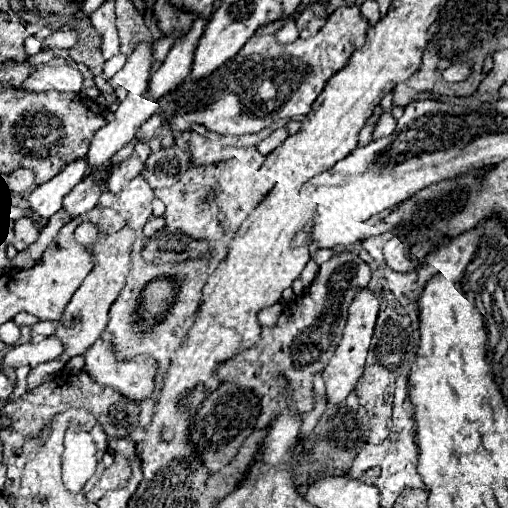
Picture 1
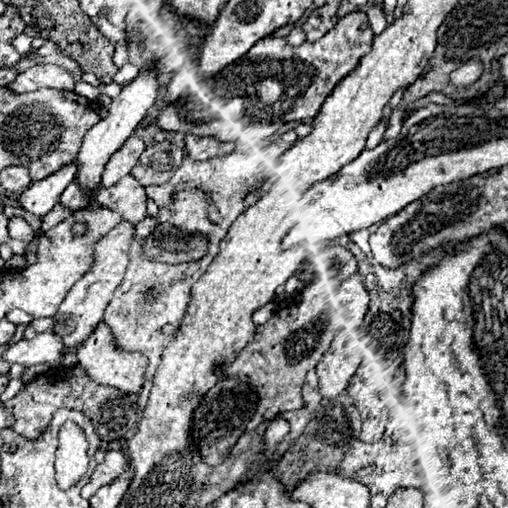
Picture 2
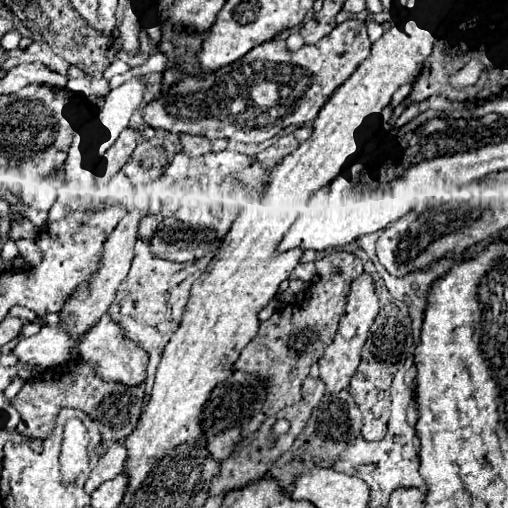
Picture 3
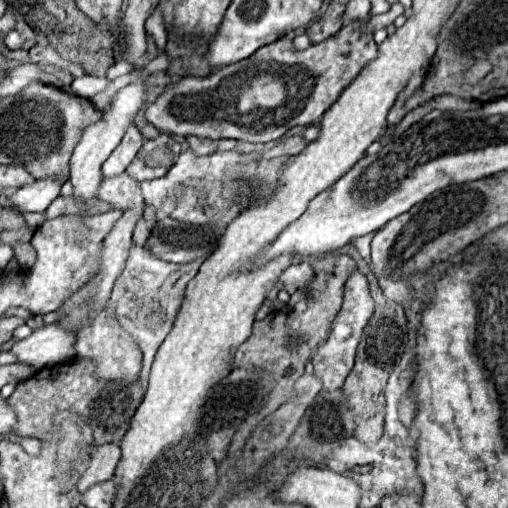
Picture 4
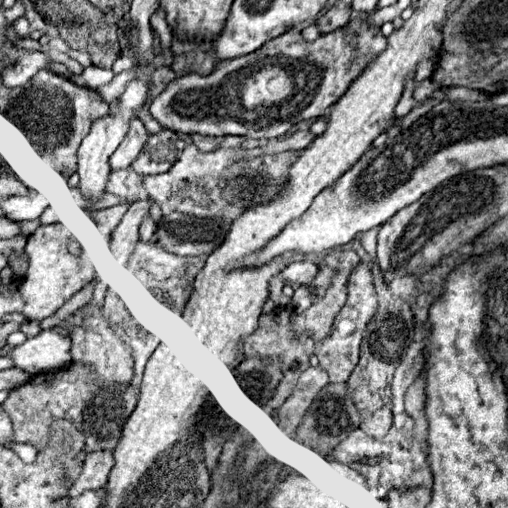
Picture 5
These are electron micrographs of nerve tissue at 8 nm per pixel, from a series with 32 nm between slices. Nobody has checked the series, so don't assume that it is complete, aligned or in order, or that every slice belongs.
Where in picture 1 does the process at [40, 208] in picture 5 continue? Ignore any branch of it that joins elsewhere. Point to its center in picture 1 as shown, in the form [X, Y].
[47, 198]

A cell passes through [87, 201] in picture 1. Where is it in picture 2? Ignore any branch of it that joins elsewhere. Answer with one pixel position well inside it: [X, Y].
[73, 199]

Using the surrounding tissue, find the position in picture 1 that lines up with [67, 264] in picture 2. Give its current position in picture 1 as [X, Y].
[74, 266]

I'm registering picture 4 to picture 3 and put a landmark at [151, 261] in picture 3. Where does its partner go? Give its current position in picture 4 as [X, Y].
[146, 261]

